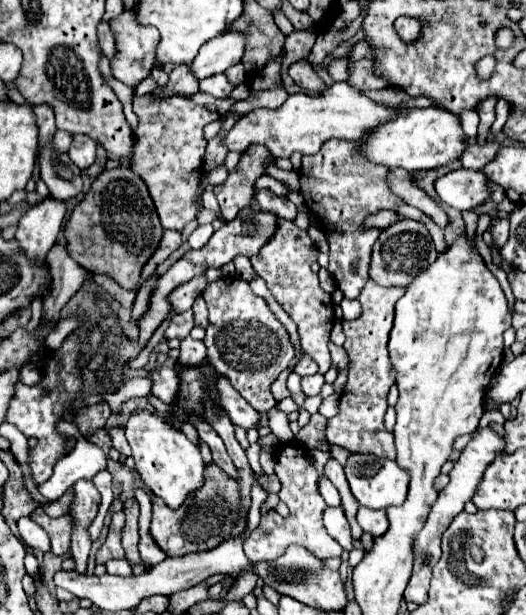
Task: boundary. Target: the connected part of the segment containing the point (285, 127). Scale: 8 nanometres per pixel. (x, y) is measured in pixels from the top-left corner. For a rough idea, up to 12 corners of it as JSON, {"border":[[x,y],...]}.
{"border":[[347,82],[255,108],[223,136],[229,152],[315,154],[393,120]]}

